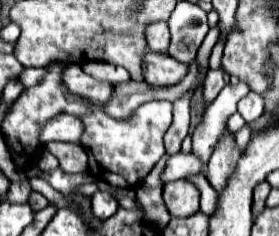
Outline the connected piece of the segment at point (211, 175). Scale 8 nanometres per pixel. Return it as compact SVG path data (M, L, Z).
M227 132L227 134L229 134L229 142L221 142L221 146L217 146L217 150L213 152L213 156L207 164L207 172L205 172L205 178L217 190L217 194L223 192L233 170L237 168L237 160L241 158L241 152L235 144L233 134L231 132Z

